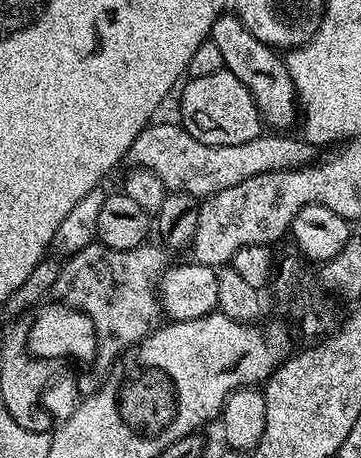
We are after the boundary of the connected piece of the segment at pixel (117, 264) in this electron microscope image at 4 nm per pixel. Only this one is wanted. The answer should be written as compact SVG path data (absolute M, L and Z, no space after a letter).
M95 243L65 258L54 284L53 296L61 304L77 307L89 315L98 336L97 360L110 367L127 349L139 345L163 324L159 285L167 268L165 251L153 243L128 251L116 251Z

